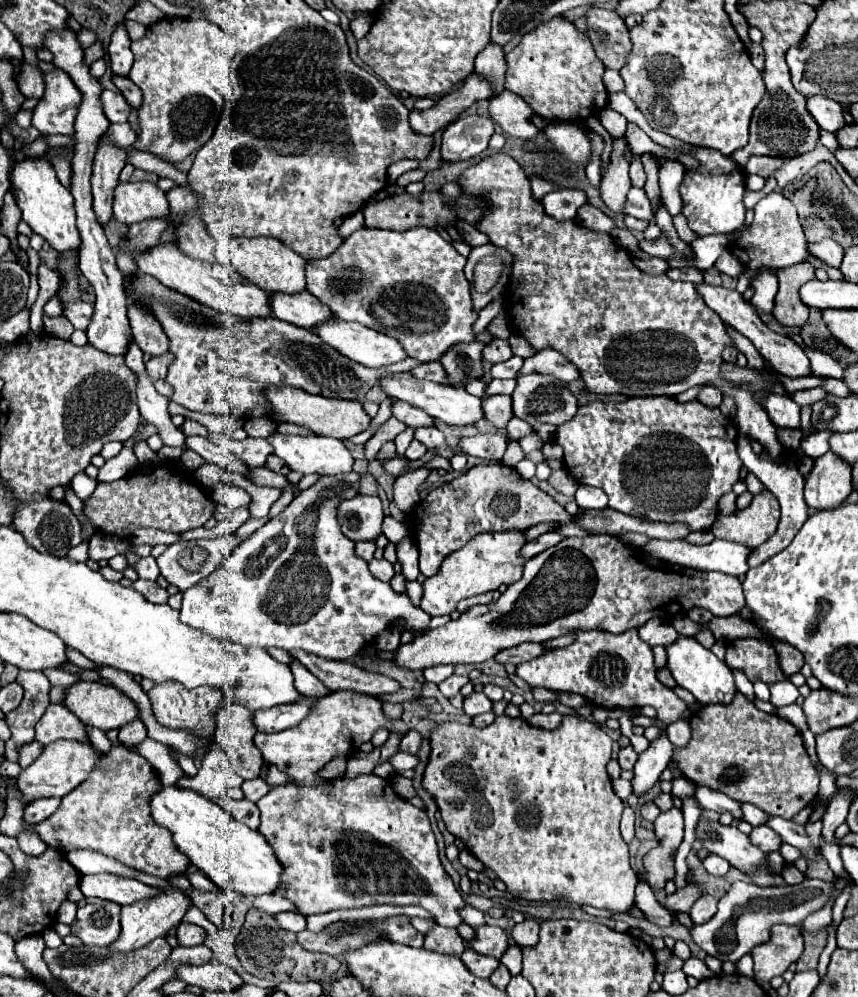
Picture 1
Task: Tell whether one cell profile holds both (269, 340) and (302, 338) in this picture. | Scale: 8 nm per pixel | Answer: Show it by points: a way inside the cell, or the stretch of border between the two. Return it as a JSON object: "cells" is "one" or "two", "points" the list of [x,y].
{"cells":"one","points":[[285,338]]}

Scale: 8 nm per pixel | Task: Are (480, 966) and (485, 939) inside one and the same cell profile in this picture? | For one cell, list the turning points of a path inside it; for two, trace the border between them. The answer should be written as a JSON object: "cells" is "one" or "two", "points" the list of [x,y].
{"cells":"two","points":[[468,945],[472,949],[475,949],[478,953],[481,953],[482,955],[488,957],[493,957],[494,959],[497,959],[500,962]]}

